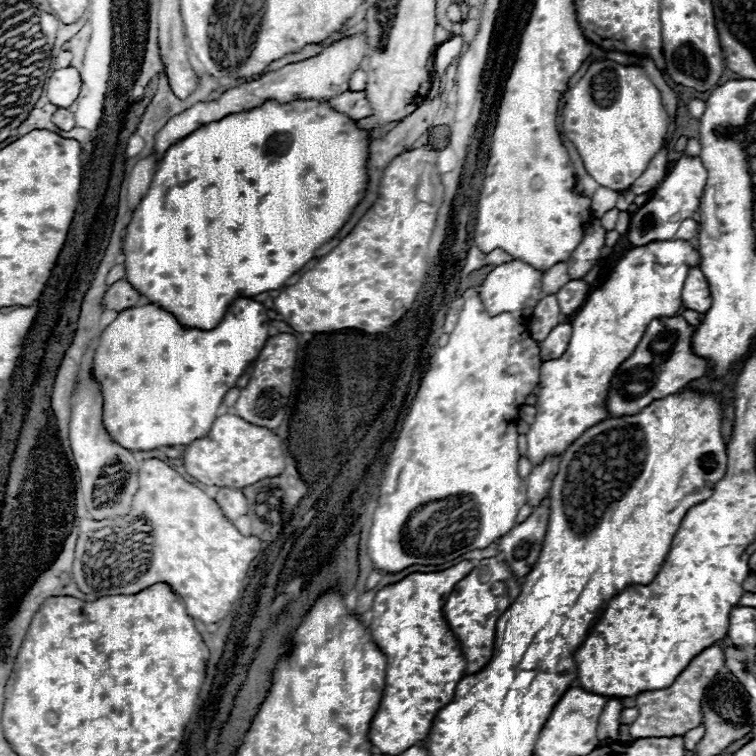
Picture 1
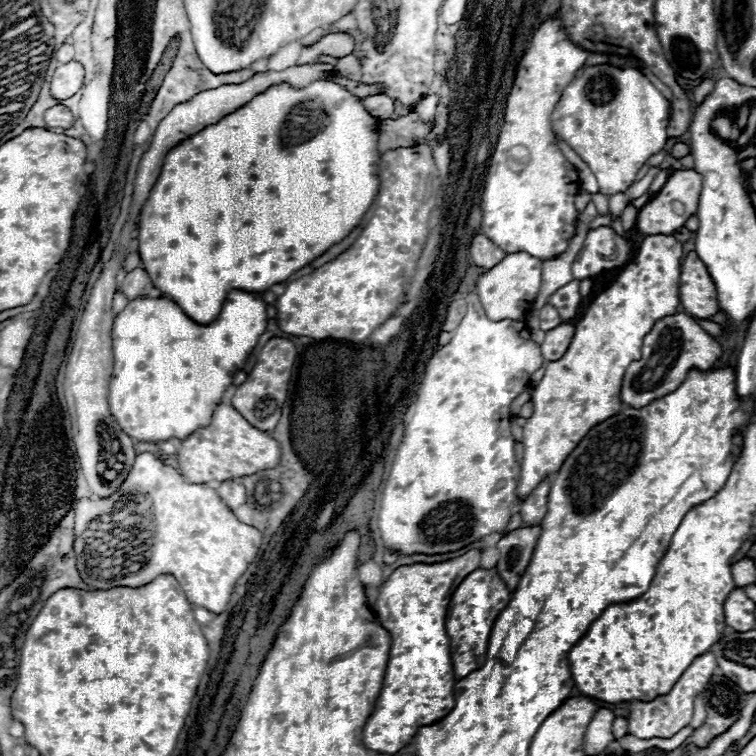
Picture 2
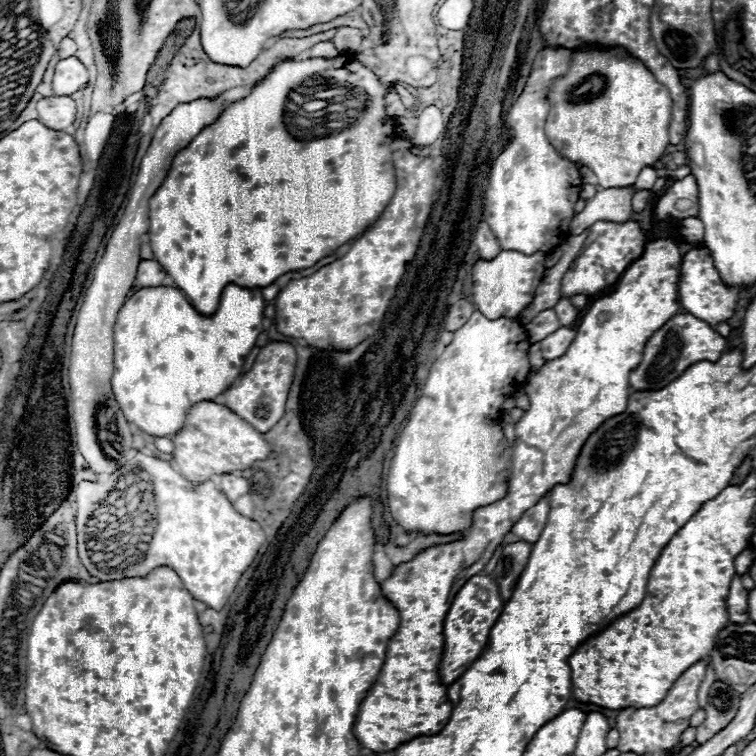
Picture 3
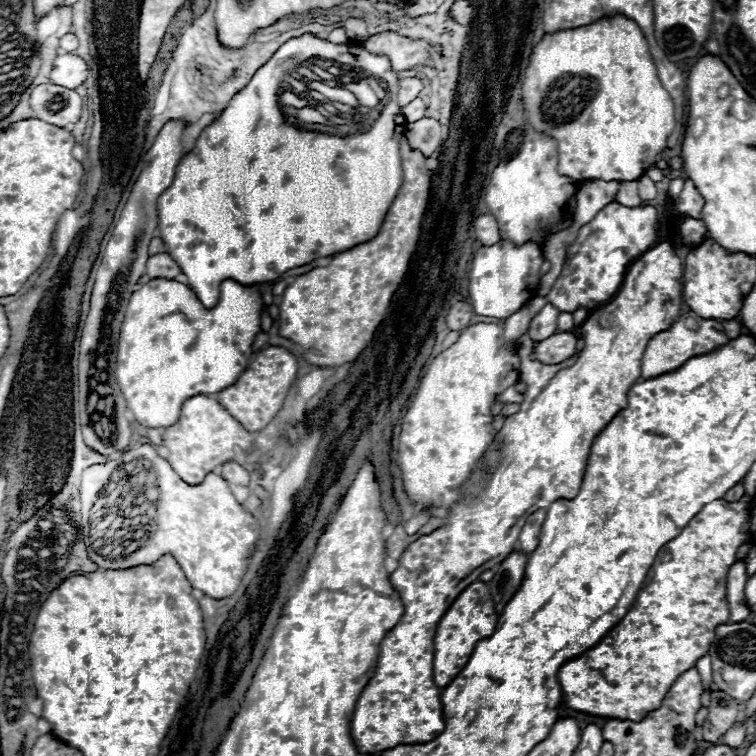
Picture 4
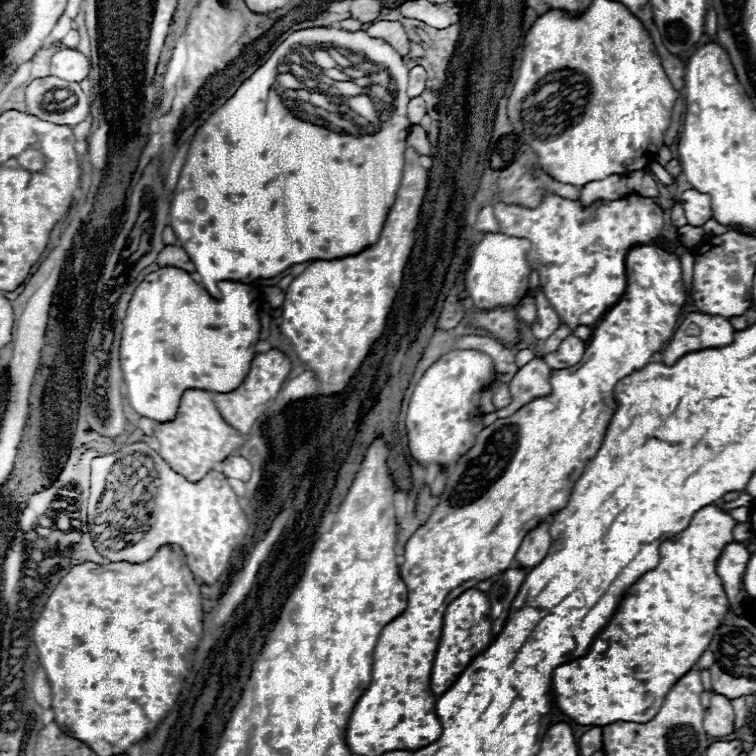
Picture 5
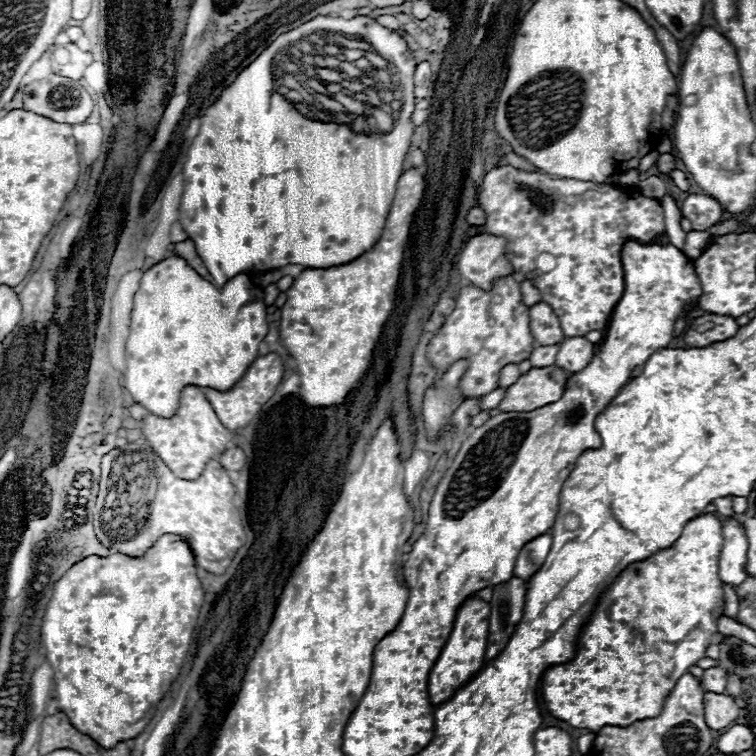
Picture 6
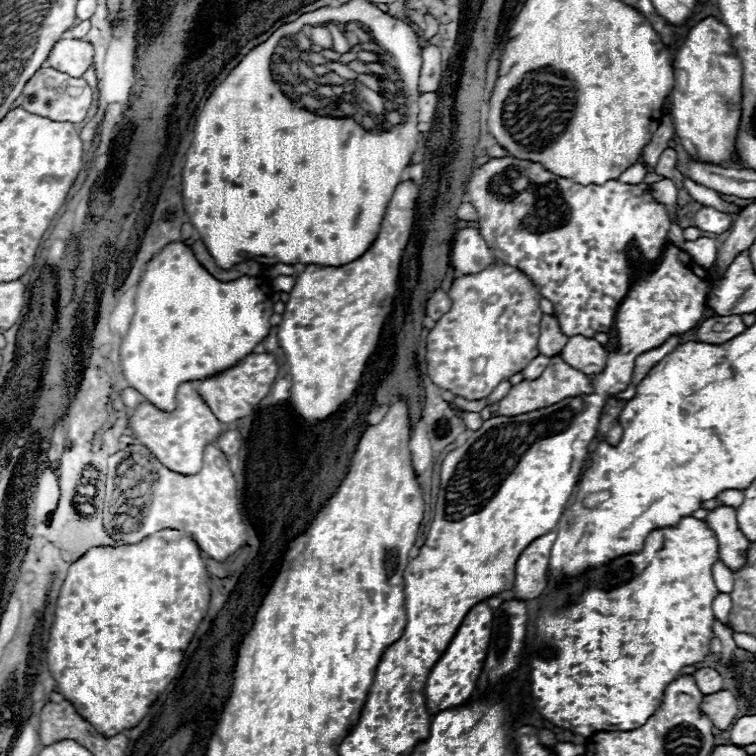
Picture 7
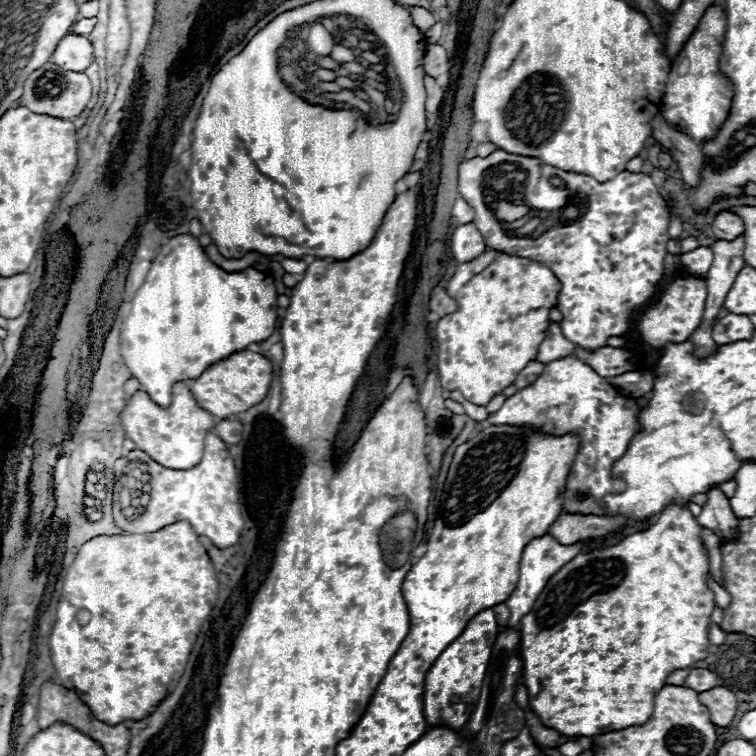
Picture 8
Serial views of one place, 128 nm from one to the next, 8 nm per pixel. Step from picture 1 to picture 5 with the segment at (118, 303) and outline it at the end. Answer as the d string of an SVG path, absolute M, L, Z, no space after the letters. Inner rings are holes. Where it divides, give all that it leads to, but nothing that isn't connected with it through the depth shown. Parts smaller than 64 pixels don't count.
M178 244L166 246L166 248L158 254L158 260L156 260L156 262L160 264L160 268L162 268L162 266L176 266L176 268L182 268L182 270L186 270L186 272L190 272L190 274L196 272L190 256L188 256L186 250L184 250L182 246L178 246Z

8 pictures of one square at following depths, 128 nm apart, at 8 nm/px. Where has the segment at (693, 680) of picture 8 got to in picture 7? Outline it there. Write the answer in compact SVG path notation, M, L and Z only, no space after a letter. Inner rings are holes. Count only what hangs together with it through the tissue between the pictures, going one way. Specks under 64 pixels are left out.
M700 668L694 672L694 680L700 688L702 694L712 694L722 690L722 676L718 676L718 672L714 672L714 668ZM716 674L716 676L714 676Z

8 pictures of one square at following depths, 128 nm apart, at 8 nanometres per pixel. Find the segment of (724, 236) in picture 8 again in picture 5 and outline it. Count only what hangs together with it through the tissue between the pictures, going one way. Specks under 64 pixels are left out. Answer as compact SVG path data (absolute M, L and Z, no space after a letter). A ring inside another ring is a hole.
M694 188L682 192L680 204L684 208L684 214L688 218L690 226L702 226L712 218L712 202L708 194L696 192Z

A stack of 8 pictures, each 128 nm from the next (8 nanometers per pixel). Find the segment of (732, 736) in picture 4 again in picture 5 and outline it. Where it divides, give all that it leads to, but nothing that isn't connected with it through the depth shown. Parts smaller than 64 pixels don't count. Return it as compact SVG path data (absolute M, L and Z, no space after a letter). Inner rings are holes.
M742 696L740 698L732 698L730 702L732 702L734 712L736 712L736 720L734 720L736 724L734 724L734 728L740 730L746 724L746 704L744 704L744 698Z

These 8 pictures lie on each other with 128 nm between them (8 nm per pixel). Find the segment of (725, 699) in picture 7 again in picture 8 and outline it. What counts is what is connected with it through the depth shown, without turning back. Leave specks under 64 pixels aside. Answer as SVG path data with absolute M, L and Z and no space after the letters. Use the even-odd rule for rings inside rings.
M716 686L712 690L706 690L706 692L700 692L698 694L698 700L708 708L710 712L710 720L716 724L716 726L728 726L736 714L736 696L728 690L728 688L722 688L722 686Z

